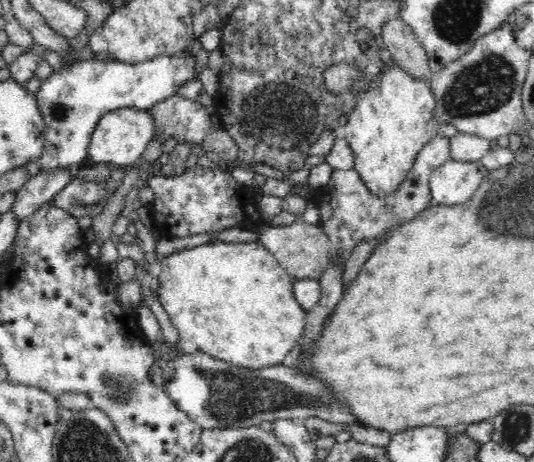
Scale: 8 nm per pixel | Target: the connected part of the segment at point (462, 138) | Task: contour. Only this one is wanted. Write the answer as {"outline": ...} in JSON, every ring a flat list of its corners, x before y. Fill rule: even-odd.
{"outline":[[457,132,450,140,451,160,458,162,478,162,490,152,494,143,487,138]]}

